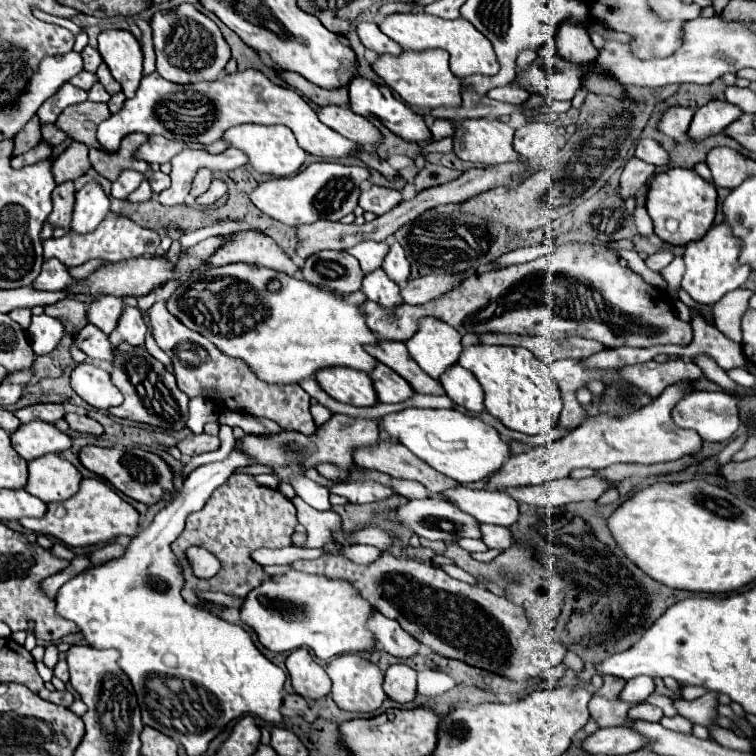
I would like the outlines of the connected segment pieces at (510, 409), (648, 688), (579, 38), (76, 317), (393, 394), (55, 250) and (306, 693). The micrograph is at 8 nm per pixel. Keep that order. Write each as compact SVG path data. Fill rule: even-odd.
M478 344L464 348L458 364L476 376L484 390L486 410L506 428L536 436L546 434L550 428L558 426L562 412L560 390L550 378L544 378L540 370L540 360L534 358L530 350Z
M640 676L640 678L632 678L626 682L620 698L624 702L638 704L638 702L646 700L652 692L654 692L654 680L650 676Z
M564 20L558 28L556 48L558 54L572 64L588 64L598 56L598 50L590 40L588 30L572 20Z
M66 298L62 302L56 302L56 306L46 306L44 312L52 318L60 318L60 322L64 322L64 326L68 326L68 334L72 336L80 332L80 328L84 328L88 324L86 318L86 304L76 300L76 298Z
M376 364L376 368L372 370L372 374L368 374L372 378L372 386L376 390L378 402L404 402L408 400L414 390L408 386L408 382L404 382L404 378L400 378L394 370L388 370L384 364Z
M110 216L100 226L90 232L90 234L76 234L76 232L66 232L62 238L50 238L44 242L44 258L60 258L68 268L80 266L88 260L102 258L108 262L120 262L120 260L130 260L138 258L144 254L156 254L160 248L160 236L154 230L146 230L140 224L132 222L128 216Z
M294 650L286 660L286 668L296 694L300 694L302 698L318 700L330 694L332 682L326 670L318 662L314 662L308 650Z

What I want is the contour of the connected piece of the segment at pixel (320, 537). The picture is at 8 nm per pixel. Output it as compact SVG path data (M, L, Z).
M332 510L316 512L312 522L312 536L308 536L308 548L320 548L326 540L332 540L332 530L340 532L340 516Z

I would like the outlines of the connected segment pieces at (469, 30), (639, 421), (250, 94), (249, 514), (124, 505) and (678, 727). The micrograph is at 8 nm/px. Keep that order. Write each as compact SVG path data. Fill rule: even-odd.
M422 10L418 12L404 12L404 14L390 14L382 22L378 22L378 28L398 42L402 50L428 50L428 48L442 48L450 54L450 70L458 76L472 76L472 74L486 74L494 76L500 70L500 64L496 62L496 54L492 50L490 40L480 34L468 20L456 18L456 20L442 20L436 16L430 16Z
M678 382L674 386L668 386L656 400L652 400L648 406L642 406L640 410L634 410L632 414L624 418L612 418L606 414L596 414L594 418L586 418L578 428L570 430L564 438L550 442L546 446L538 446L526 454L518 454L508 458L496 474L492 474L486 482L490 490L504 490L504 488L520 488L520 486L536 486L544 482L552 482L558 478L568 476L574 468L592 468L592 470L602 470L618 462L636 462L636 464L658 464L658 462L670 462L678 460L682 456L692 456L702 450L702 438L694 430L678 430L672 422L672 408L676 402L690 392L690 382Z
M244 70L232 76L224 74L216 82L198 82L190 86L180 86L164 80L158 72L144 76L136 96L126 100L122 110L112 114L98 126L98 142L104 152L112 154L118 150L120 140L126 134L142 132L142 134L160 134L168 140L180 142L198 142L198 144L212 144L222 138L224 130L238 126L238 124L284 124L288 126L302 150L320 158L346 158L356 156L362 146L346 140L326 124L316 118L316 112L310 108L308 102L294 90L282 88L272 84L262 72L258 70Z
M234 474L228 478L226 484L222 484L220 488L214 490L214 494L210 496L210 500L206 502L206 506L200 510L200 512L194 512L188 516L186 520L186 528L184 532L180 534L180 538L176 542L172 542L172 552L176 554L178 560L184 558L184 550L190 548L190 546L202 546L206 548L208 552L212 552L222 568L216 576L212 576L210 580L200 580L192 574L190 566L186 564L186 568L182 568L184 572L184 586L182 586L182 598L190 604L194 602L200 602L194 592L198 590L212 590L212 592L224 592L224 594L236 594L236 596L246 596L250 590L254 590L264 578L268 578L268 574L262 570L262 566L258 566L252 558L250 558L250 552L256 550L256 548L284 548L284 546L290 546L292 540L290 536L294 534L294 528L296 528L298 520L296 520L296 508L294 504L282 496L278 490L272 490L268 486L260 486L256 484L254 476L250 474Z
M84 478L80 482L80 490L72 498L60 502L60 506L56 502L48 504L44 518L20 518L18 522L20 526L36 534L48 534L48 536L62 540L64 544L72 548L82 548L82 546L94 546L100 542L102 544L112 542L116 536L122 536L122 534L130 538L136 536L140 532L138 518L140 514L102 480ZM60 510L64 510L64 514L60 514Z
M664 716L660 720L660 724L664 728L668 728L668 730L674 730L674 732L682 732L682 734L690 734L692 732L692 722L688 722L688 718L684 718L684 716L672 716L672 718Z

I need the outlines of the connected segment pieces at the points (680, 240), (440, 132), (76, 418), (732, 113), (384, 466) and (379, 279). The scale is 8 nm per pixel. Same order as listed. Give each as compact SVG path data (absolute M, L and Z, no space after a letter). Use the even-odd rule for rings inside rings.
M670 168L652 180L652 186L648 190L646 210L654 222L656 236L660 236L664 242L672 246L686 246L686 242L696 242L710 230L714 222L714 214L716 214L716 188L710 182L702 180L694 170ZM668 218L678 220L676 234L666 230L664 222Z
M434 120L430 132L432 132L432 142L442 140L452 134L452 124L450 124L450 120Z
M66 414L66 422L70 424L72 430L76 432L86 432L86 434L94 434L94 436L100 436L104 430L102 430L102 424L92 420L90 416L80 416L80 414Z
M710 100L696 110L686 138L690 138L692 142L702 142L708 136L720 134L728 124L740 118L740 114L742 110L726 100Z
M380 440L378 446L368 448L356 448L352 452L354 462L368 470L384 472L392 478L404 478L404 480L416 480L422 482L428 492L444 492L448 488L458 488L460 484L436 470L432 470L426 462L416 458L404 444L400 442L388 442Z
M374 270L372 274L364 276L362 292L366 294L368 300L384 306L384 310L388 310L390 318L392 318L392 310L396 306L404 304L404 300L400 298L400 288L382 270Z

